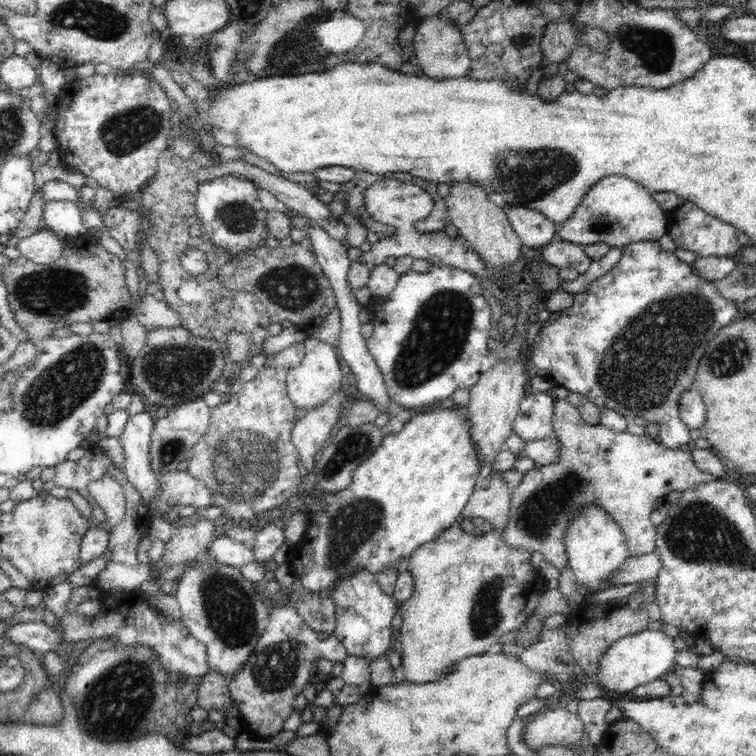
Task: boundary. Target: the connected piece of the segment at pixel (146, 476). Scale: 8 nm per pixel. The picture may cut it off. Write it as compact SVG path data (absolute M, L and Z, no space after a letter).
M149 413L130 415L124 433L119 436L125 456L122 471L145 502L153 501L157 497L162 476L150 466L149 452L154 424Z

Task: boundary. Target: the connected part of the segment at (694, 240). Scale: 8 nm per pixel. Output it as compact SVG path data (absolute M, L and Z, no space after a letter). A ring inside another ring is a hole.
M684 201L679 207L668 212L668 235L675 242L677 248L690 250L696 256L728 256L736 257L744 247L738 241L739 232L731 225L719 218L710 216L705 210L698 208L693 202Z

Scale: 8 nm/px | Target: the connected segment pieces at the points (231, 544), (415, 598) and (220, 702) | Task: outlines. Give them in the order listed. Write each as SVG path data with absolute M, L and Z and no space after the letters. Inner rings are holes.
M215 537L209 544L210 554L220 565L234 566L236 568L255 562L252 549L244 543L234 541L230 537Z
M499 471L478 480L466 506L462 508L456 522L438 535L432 542L426 542L410 556L406 570L414 581L410 598L401 603L398 613L403 618L396 637L399 640L403 682L426 684L446 676L455 664L468 656L494 653L499 638L511 630L518 629L528 620L538 606L547 584L544 577L536 576L530 568L532 553L520 547L509 546L504 532L510 510L512 492L502 480Z
M210 671L197 680L197 698L195 706L206 710L226 710L231 706L232 698L229 693L227 679L219 672Z

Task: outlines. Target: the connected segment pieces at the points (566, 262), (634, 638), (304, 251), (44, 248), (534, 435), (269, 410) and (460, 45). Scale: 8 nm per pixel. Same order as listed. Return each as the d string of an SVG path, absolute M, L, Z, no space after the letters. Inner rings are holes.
M556 237L550 244L540 248L538 253L542 256L542 261L552 266L578 268L580 275L583 275L589 270L588 267L593 261L586 255L584 248L584 245L566 242Z
M646 629L625 636L612 644L601 658L597 684L604 692L631 692L636 686L648 684L671 672L676 666L677 649L674 638L660 630Z
M306 235L299 243L294 243L290 247L270 248L269 246L260 246L248 253L243 259L234 259L228 261L228 264L220 266L218 277L226 289L236 291L250 292L262 302L266 308L271 323L281 324L285 320L295 326L319 326L335 308L334 293L328 283L328 278L317 263L313 244L310 237Z
M43 227L36 233L21 238L17 248L21 256L32 262L50 264L63 255L64 239L60 234Z
M528 392L519 405L513 432L524 441L537 441L553 435L553 416L556 400L550 392Z
M296 342L279 354L267 356L253 380L244 381L239 377L230 382L229 401L213 408L208 431L186 453L184 468L190 476L209 487L214 496L213 504L223 507L224 523L253 525L256 514L282 507L307 482L300 473L300 454L291 437L297 407L288 397L286 384L288 371L300 365L304 356L304 342Z
M440 14L424 17L413 37L413 46L416 50L417 69L426 77L436 80L469 77L470 55L463 41L463 33L449 18L444 20Z

